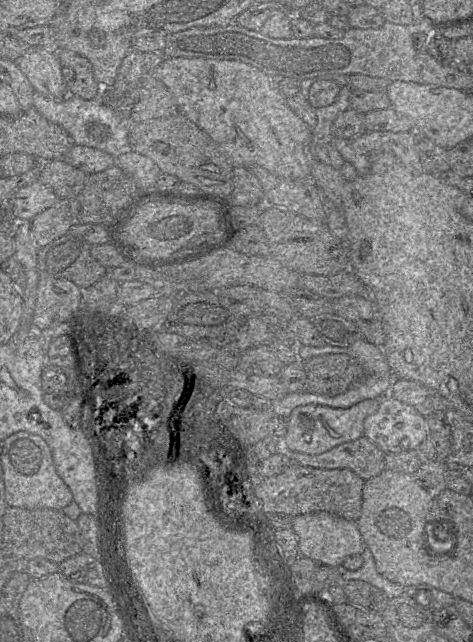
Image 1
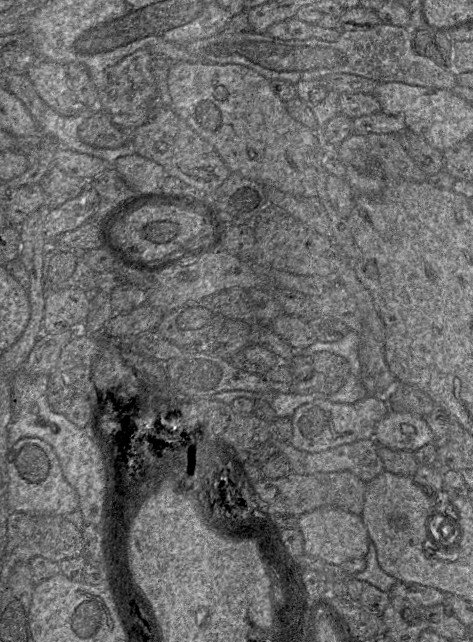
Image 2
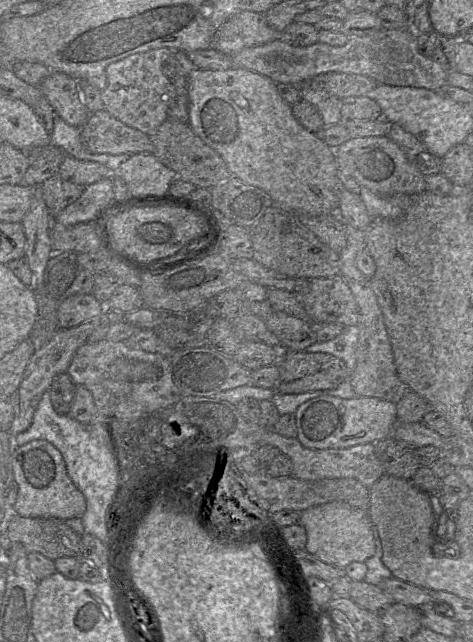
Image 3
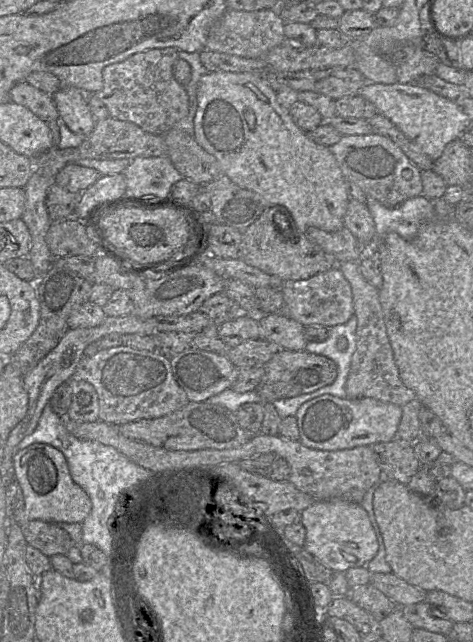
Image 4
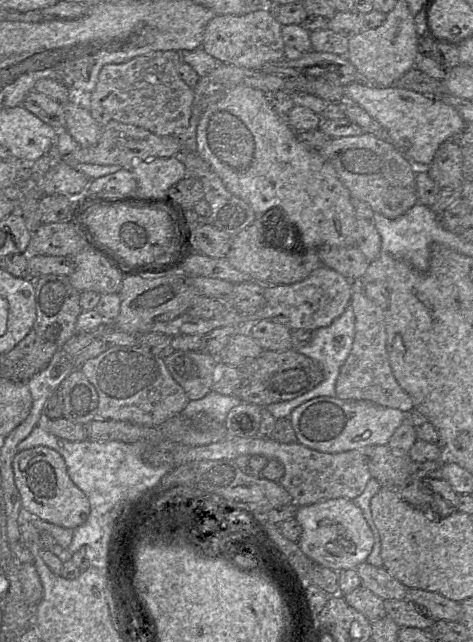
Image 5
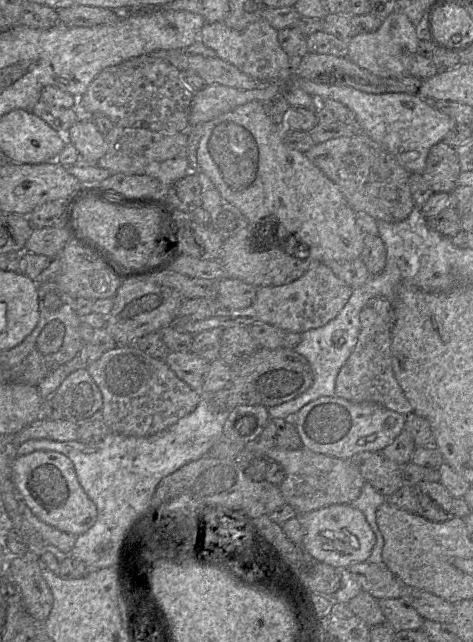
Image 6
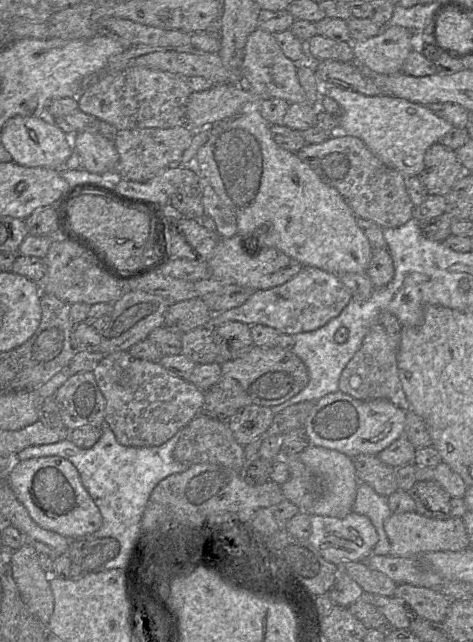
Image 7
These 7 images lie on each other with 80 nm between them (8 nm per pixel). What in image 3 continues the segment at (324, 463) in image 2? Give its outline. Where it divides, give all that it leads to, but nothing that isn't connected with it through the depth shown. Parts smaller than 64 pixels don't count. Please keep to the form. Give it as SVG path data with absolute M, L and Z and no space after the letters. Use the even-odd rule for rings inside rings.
M272 430L263 434L260 445L278 448L291 460L292 476L304 481L353 478L369 488L385 474L376 456L374 443L359 444L349 448L313 450L303 447L297 438L285 438Z

